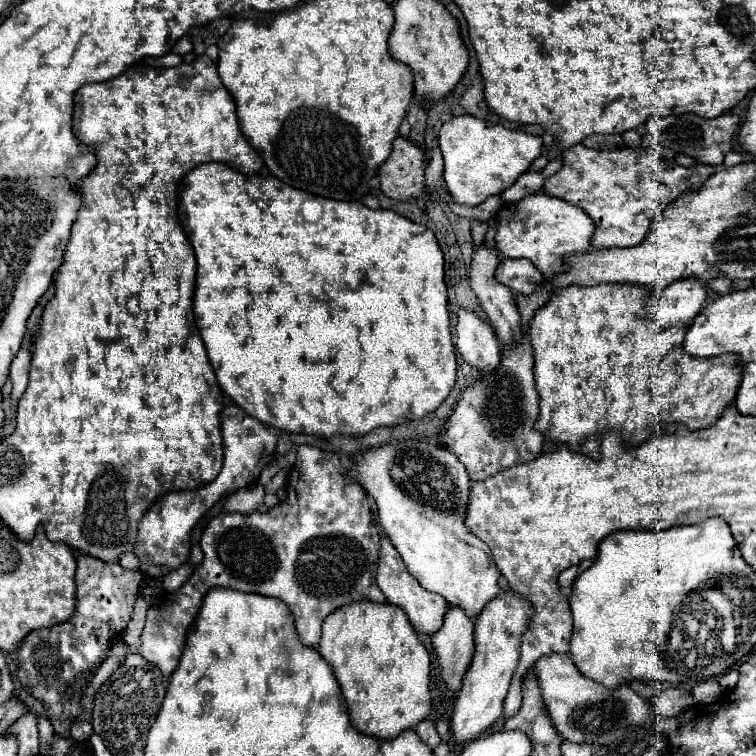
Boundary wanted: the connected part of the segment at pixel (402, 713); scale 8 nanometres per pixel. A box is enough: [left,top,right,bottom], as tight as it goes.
[318,601,430,741]

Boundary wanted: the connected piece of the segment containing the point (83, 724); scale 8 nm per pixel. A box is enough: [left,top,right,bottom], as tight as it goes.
[72,721,92,741]

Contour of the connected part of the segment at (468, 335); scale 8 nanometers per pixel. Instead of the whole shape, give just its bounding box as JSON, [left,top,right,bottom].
[456,307,502,371]

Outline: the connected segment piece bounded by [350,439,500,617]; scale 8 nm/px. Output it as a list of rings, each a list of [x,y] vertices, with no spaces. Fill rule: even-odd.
[[[408,439],[356,455],[350,477],[374,497],[384,533],[426,591],[442,595],[450,607],[464,609],[468,617],[478,617],[484,605],[498,597],[500,573],[496,575],[490,549],[464,525],[470,479],[452,453],[440,445]]]

